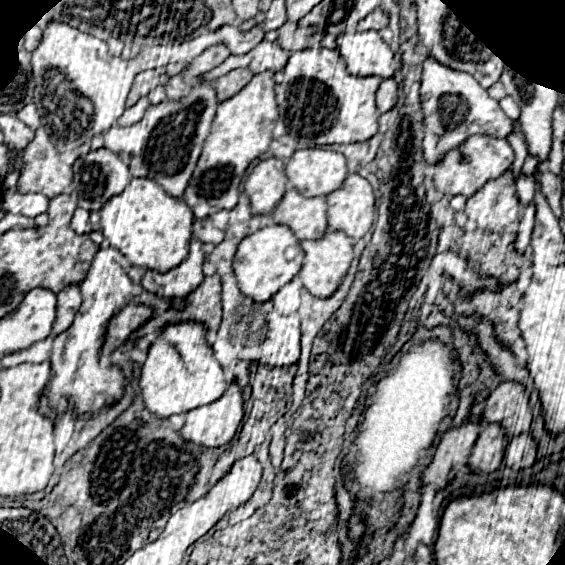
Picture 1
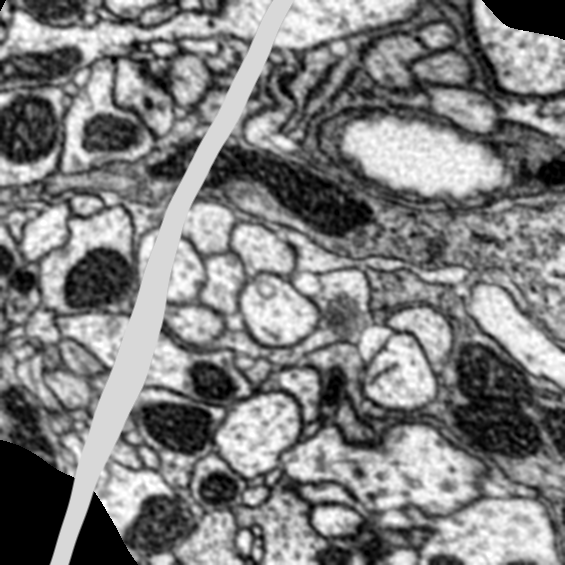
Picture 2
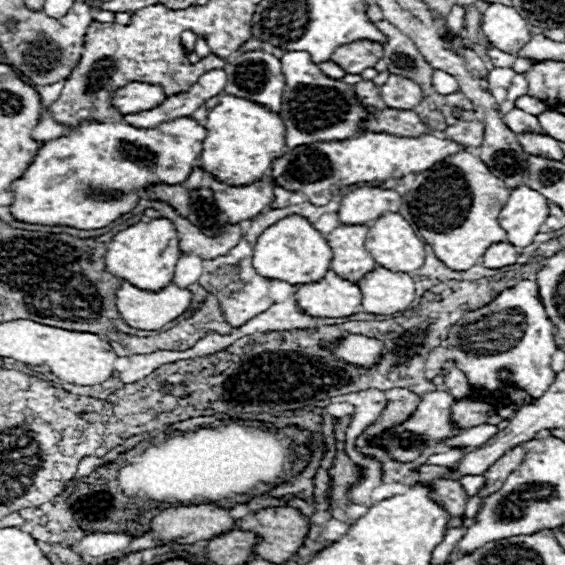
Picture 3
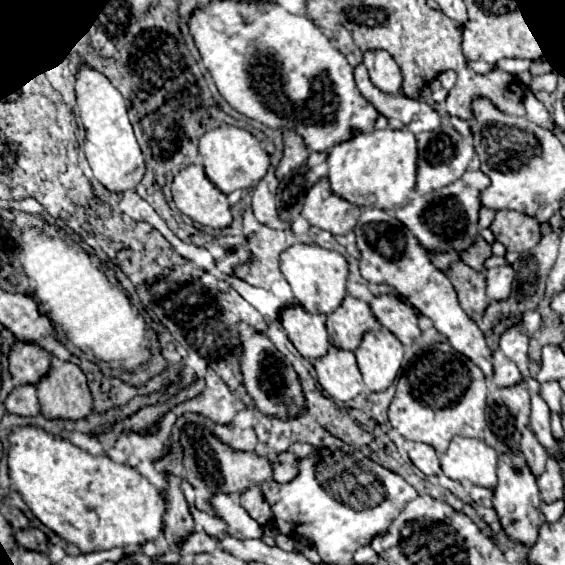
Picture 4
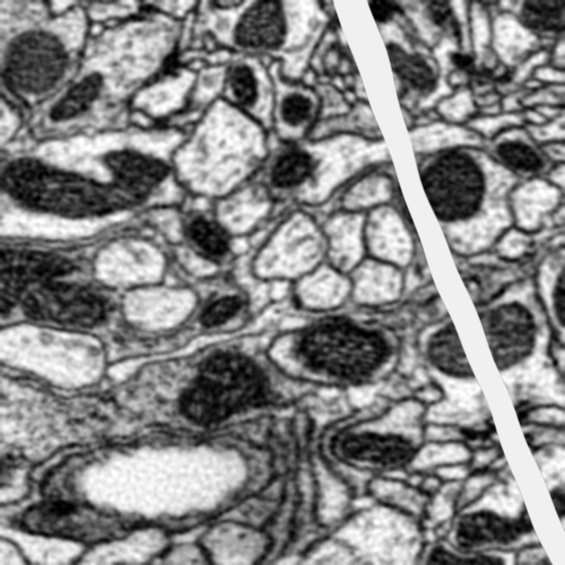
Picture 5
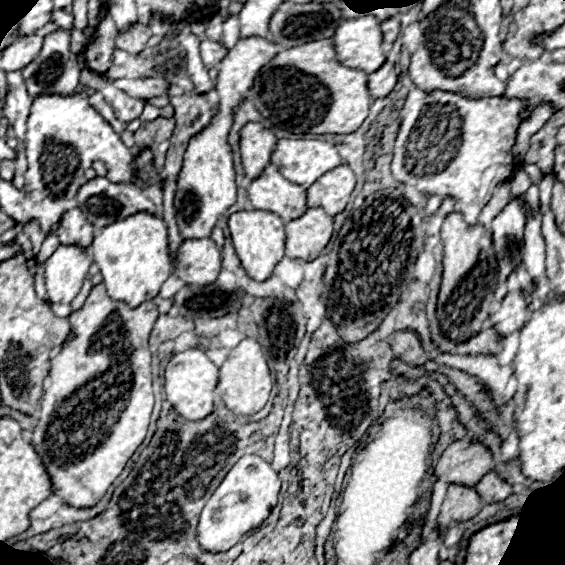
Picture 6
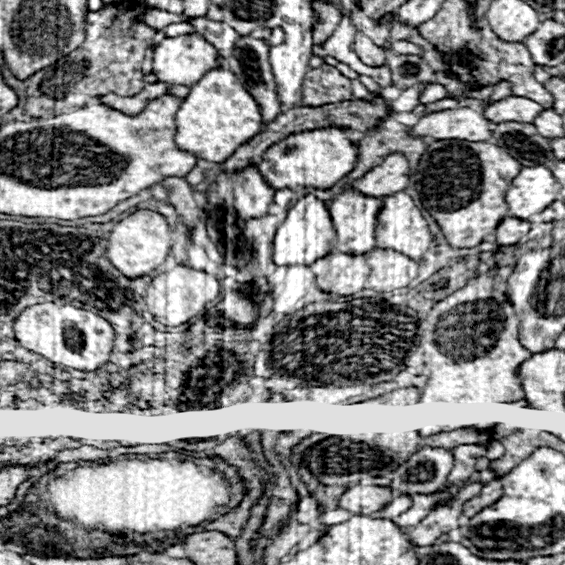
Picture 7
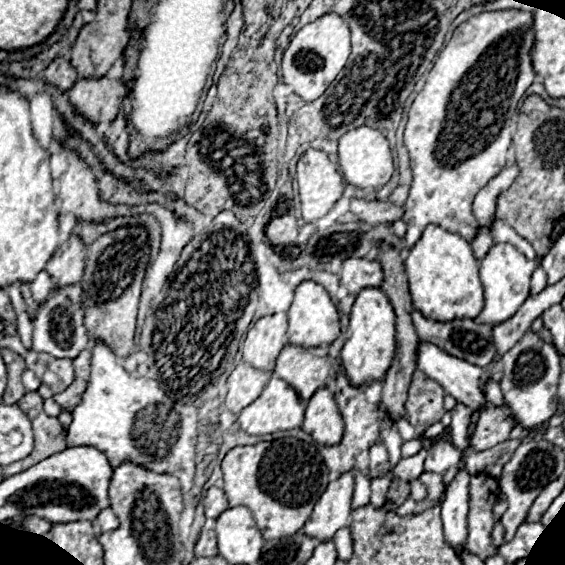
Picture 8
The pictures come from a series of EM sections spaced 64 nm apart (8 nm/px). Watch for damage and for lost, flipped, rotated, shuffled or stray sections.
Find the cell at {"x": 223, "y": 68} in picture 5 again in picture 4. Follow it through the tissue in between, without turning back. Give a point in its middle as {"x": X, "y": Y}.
{"x": 418, "y": 117}

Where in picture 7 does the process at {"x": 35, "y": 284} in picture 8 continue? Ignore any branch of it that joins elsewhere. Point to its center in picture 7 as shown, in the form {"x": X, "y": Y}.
{"x": 401, "y": 504}

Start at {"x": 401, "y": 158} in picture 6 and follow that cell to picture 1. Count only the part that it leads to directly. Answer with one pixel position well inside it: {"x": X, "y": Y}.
{"x": 455, "y": 104}

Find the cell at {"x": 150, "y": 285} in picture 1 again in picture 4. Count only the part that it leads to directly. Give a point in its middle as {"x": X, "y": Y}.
{"x": 321, "y": 208}

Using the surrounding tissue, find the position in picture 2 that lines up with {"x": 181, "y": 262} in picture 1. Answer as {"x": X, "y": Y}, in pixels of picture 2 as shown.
{"x": 289, "y": 393}

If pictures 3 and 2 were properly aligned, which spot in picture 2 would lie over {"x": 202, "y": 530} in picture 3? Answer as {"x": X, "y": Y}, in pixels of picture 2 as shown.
{"x": 478, "y": 103}

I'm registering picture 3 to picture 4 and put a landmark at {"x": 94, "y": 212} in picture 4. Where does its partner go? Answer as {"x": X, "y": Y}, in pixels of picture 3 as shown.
{"x": 117, "y": 407}

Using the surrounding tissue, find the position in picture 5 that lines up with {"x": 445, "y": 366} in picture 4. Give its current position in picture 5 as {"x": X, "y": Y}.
{"x": 443, "y": 173}

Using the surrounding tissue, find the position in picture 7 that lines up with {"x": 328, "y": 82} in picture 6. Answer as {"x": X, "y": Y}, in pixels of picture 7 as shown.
{"x": 481, "y": 190}

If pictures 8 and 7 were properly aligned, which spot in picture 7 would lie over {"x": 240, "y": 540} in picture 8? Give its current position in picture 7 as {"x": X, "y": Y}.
{"x": 535, "y": 187}

